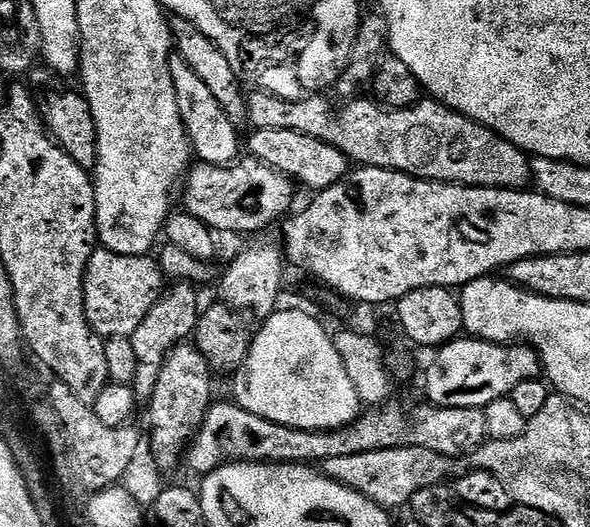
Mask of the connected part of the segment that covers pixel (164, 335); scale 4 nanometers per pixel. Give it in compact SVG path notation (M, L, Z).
M182 281L168 286L160 297L159 303L153 305L153 309L149 311L148 316L130 335L129 340L137 357L137 369L133 382L136 400L151 400L153 389L157 389L157 380L161 377L161 369L167 360L168 351L172 351L194 336L201 314L199 295L195 291L198 290L192 284Z

